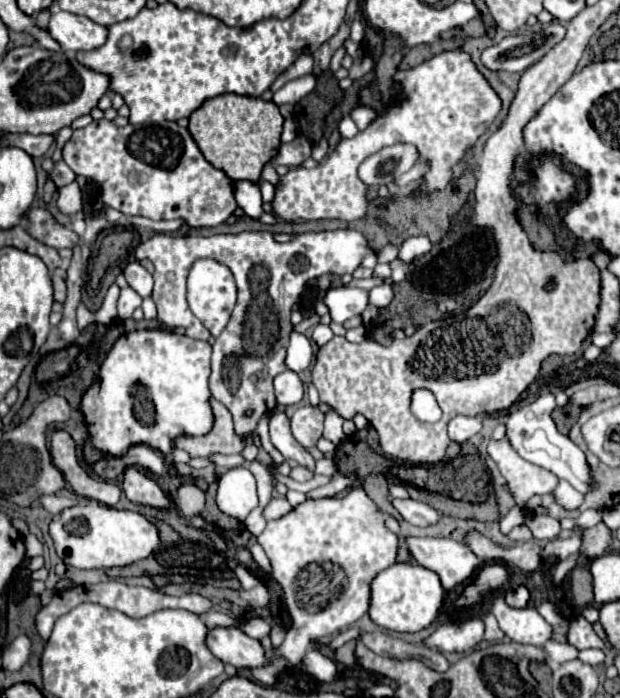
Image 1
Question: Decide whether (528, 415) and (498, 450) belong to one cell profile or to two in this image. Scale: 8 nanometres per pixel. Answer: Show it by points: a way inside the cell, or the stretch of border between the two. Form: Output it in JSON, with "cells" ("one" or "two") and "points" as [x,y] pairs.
{"cells":"two","points":[[506,436],[509,437],[514,449],[526,461],[538,465],[538,467],[548,469],[548,471],[556,475],[558,481]]}

